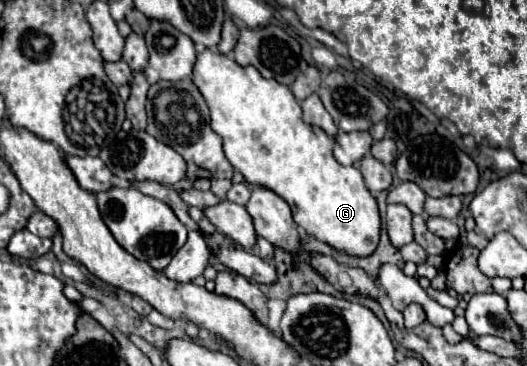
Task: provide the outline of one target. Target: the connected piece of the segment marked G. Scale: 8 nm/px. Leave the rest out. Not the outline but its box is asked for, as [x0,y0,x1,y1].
[193,49,381,257]

